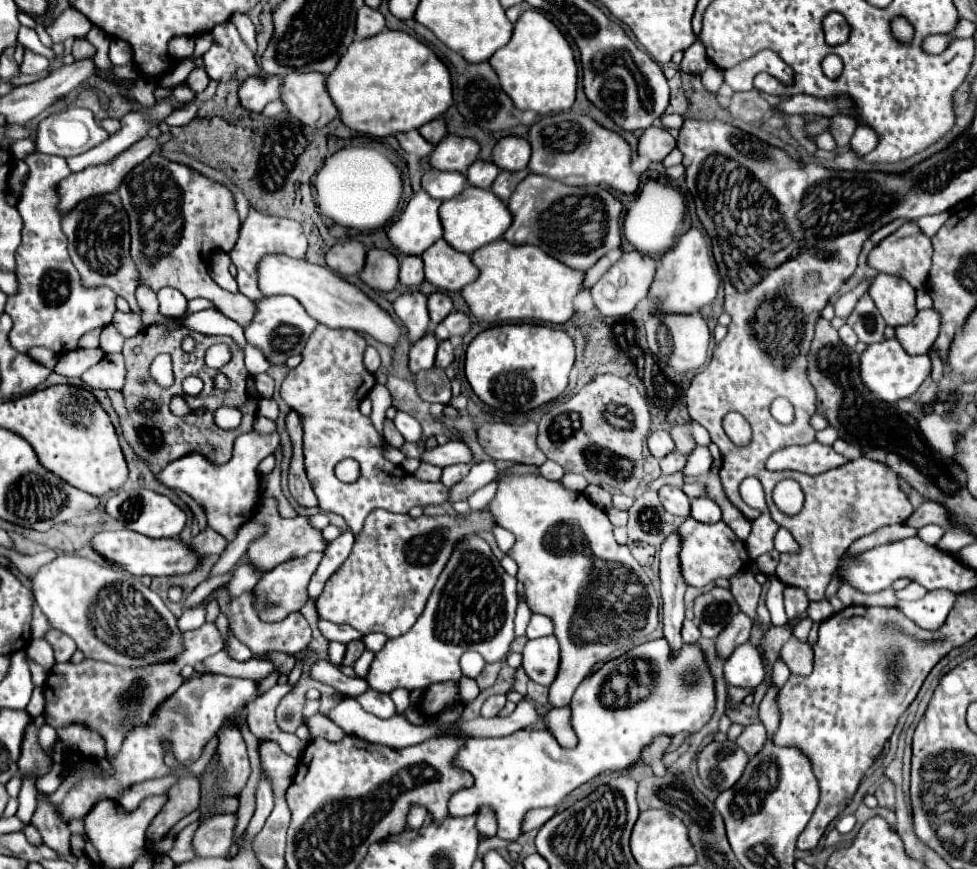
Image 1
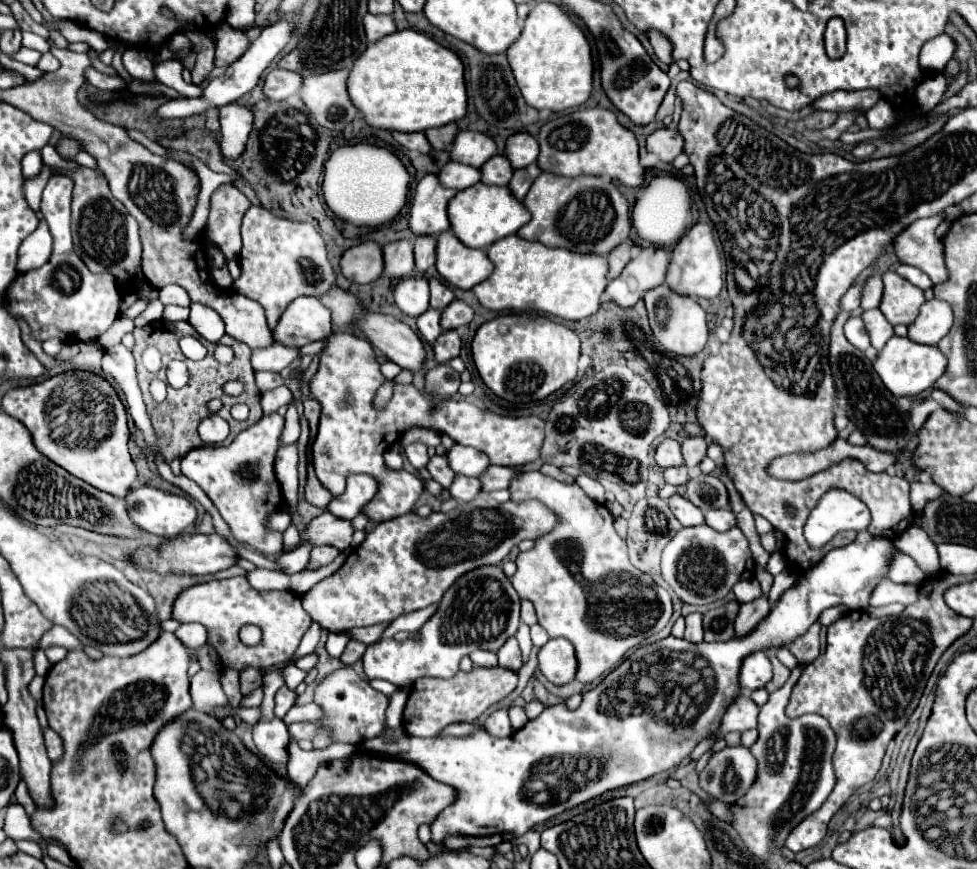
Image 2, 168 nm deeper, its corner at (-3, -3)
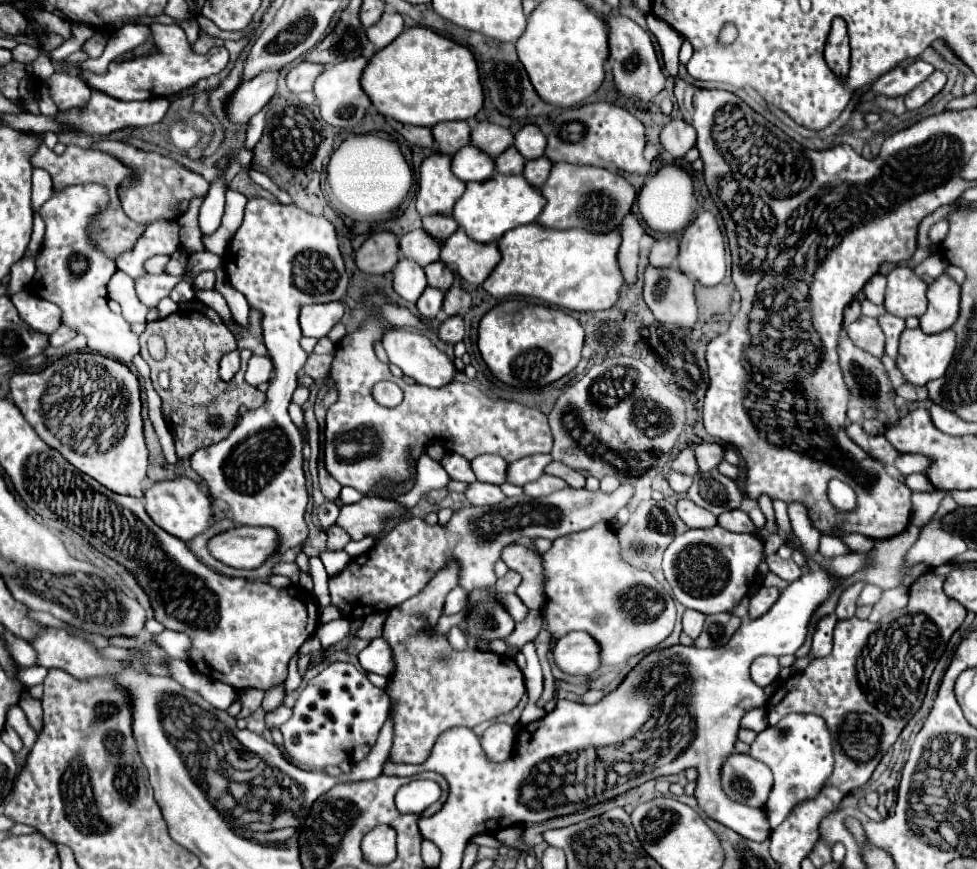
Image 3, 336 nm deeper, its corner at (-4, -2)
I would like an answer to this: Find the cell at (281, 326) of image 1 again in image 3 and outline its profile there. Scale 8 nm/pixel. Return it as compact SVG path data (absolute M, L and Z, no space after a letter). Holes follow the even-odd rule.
M343 302L303 306L301 316L299 316L303 336L313 336L313 338L327 336L329 330L343 318L343 314L345 314Z

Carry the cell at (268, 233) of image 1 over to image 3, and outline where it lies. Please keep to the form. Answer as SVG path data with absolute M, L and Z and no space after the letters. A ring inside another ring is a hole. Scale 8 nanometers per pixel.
M253 198L247 202L243 224L239 226L237 234L233 236L223 254L223 270L227 274L227 282L247 298L249 308L261 312L263 342L271 354L277 374L268 382L265 406L257 410L241 406L237 422L229 432L229 436L209 448L197 450L191 456L191 466L207 482L211 496L229 504L229 512L235 524L275 526L275 530L279 530L279 538L283 538L283 550L279 550L279 554L283 554L289 548L303 544L309 536L309 528L305 522L309 490L303 474L303 436L287 412L291 394L297 388L297 374L303 368L308 356L299 344L303 336L299 326L299 310L305 304L343 300L347 292L347 272L343 256L339 252L335 226L329 220L313 216L307 210L297 208L295 204L283 206L279 202L271 202L265 198Z

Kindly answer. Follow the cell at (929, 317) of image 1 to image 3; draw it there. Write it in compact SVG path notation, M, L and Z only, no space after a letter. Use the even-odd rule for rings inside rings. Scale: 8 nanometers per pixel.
M941 274L933 280L927 288L929 308L921 316L921 328L927 330L927 334L943 332L955 324L959 316L959 294L961 286L951 276Z

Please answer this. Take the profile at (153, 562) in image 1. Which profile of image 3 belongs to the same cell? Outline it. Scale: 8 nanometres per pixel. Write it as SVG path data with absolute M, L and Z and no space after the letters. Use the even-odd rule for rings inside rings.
M239 526L209 540L211 554L233 568L259 568L279 548L279 536L269 526Z

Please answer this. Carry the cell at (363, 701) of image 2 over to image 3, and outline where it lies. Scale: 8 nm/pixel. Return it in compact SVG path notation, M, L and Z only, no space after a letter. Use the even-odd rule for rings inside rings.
M333 662L321 674L317 674L315 678L309 680L309 684L301 690L291 712L293 712L291 718L279 726L279 730L283 734L285 756L301 768L325 772L327 766L339 766L343 760L347 760L349 764L361 762L369 754L369 750L377 742L379 730L383 728L383 724L389 716L389 696L385 694L385 690L373 686L367 680L363 670L357 670L349 662Z

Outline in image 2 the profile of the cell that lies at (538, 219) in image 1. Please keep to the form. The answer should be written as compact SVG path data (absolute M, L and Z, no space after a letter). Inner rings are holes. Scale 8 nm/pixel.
M542 173L530 187L528 195L524 197L524 207L532 215L532 219L518 231L518 235L526 241L538 241L548 247L564 247L572 253L596 253L606 257L614 247L624 243L630 233L630 207L626 197L614 187L608 179L598 177L578 177L578 179L566 179L560 175Z

